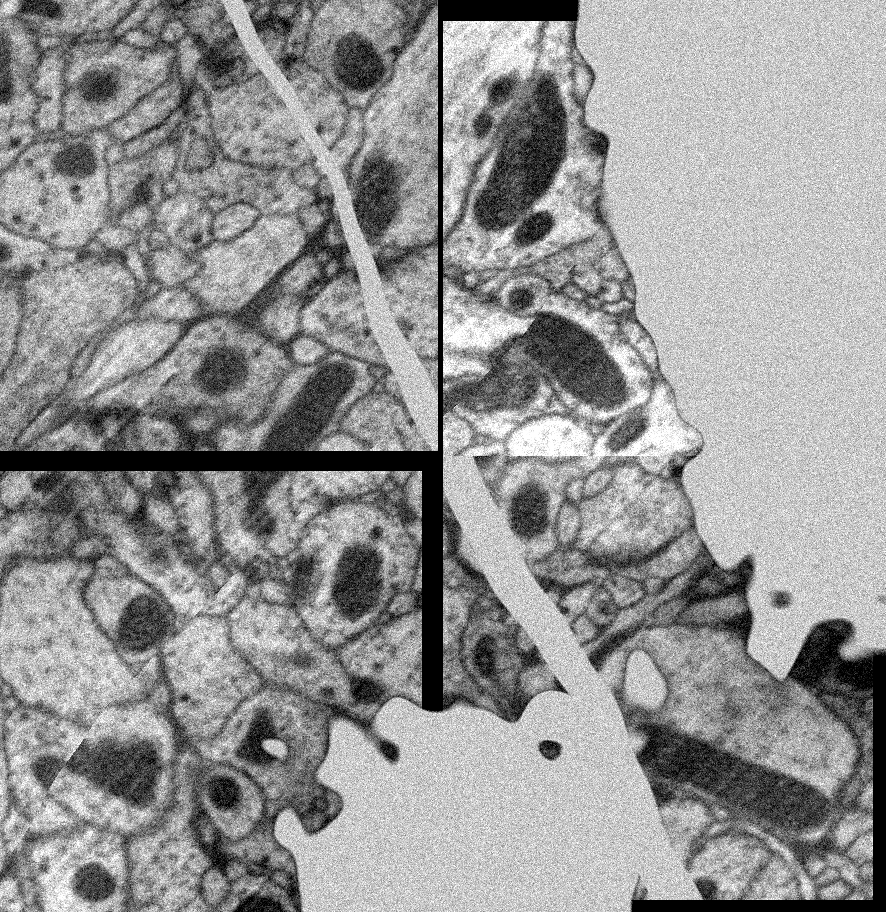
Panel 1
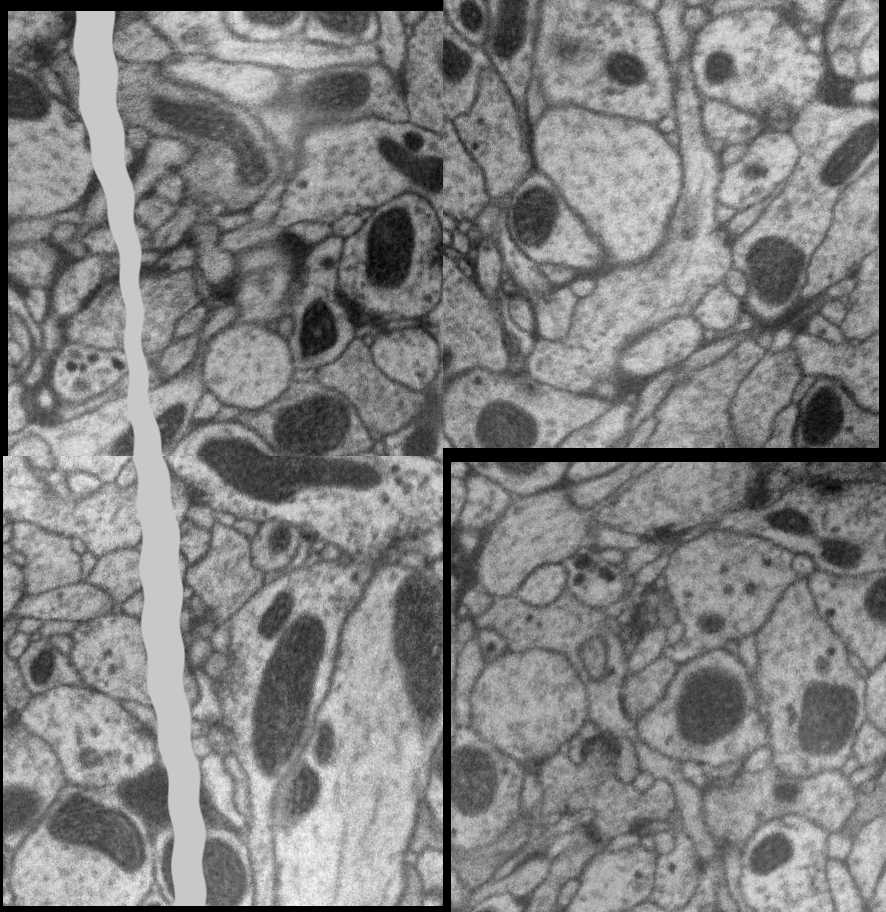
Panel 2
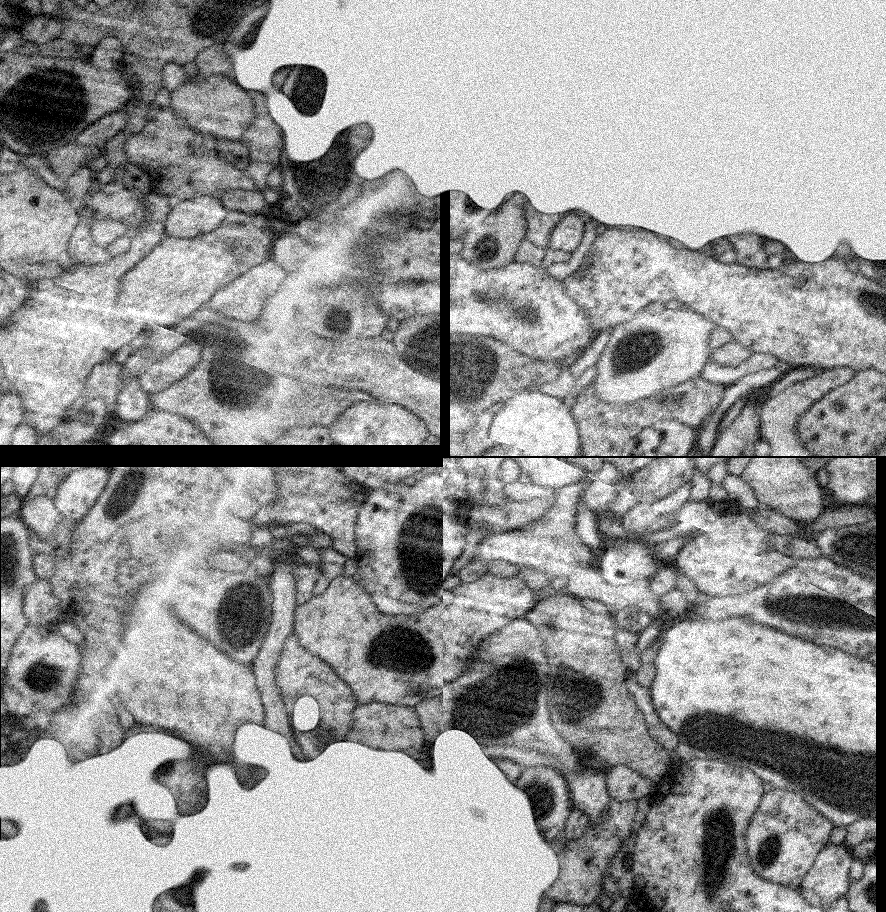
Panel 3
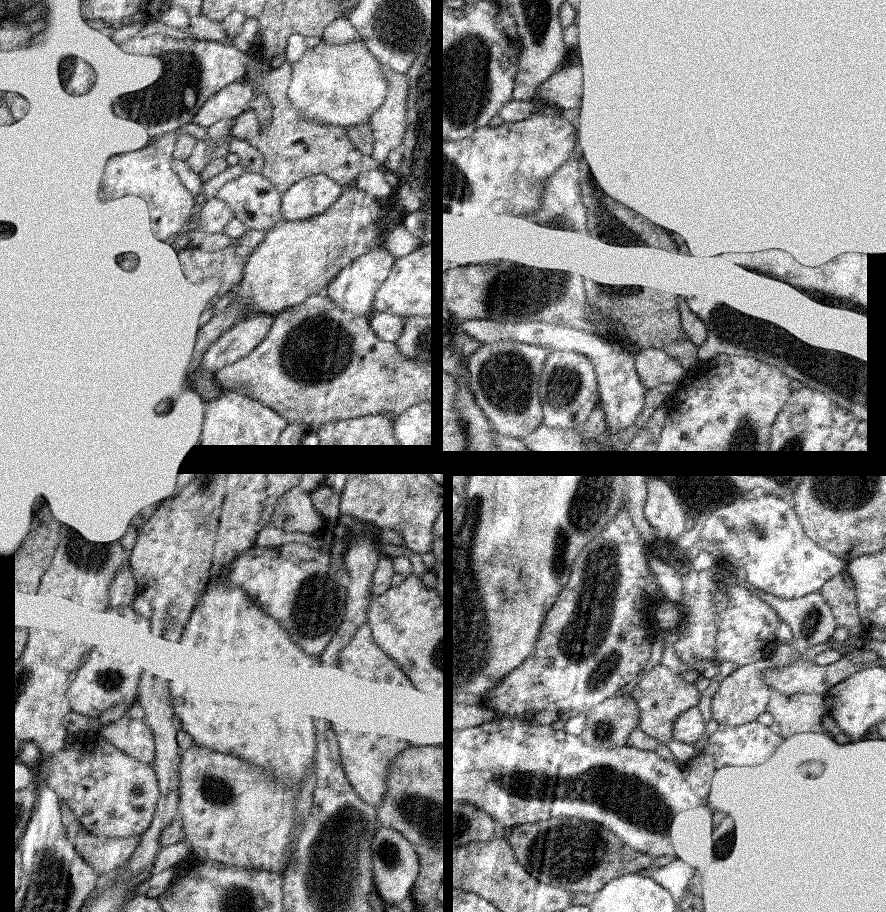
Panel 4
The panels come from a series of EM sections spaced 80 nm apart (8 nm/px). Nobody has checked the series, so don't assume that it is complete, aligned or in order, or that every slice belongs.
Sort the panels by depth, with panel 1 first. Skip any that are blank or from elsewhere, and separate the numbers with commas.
1, 2, 4, 3

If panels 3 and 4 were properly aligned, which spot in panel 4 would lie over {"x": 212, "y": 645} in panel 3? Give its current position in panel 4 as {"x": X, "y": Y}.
{"x": 280, "y": 638}

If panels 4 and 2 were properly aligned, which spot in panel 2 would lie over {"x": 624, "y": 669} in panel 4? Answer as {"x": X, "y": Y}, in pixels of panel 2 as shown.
{"x": 263, "y": 605}

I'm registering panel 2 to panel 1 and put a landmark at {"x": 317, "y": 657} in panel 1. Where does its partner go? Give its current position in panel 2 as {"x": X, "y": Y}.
{"x": 421, "y": 175}

